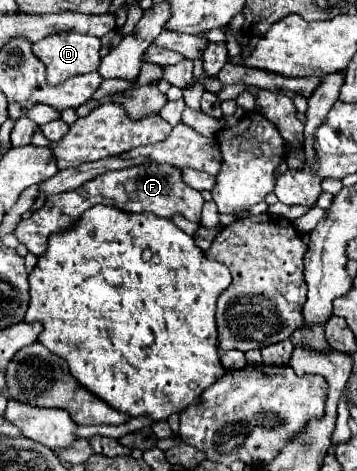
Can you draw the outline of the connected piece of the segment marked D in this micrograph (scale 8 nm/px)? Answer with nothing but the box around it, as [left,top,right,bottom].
[34,33,100,83]

